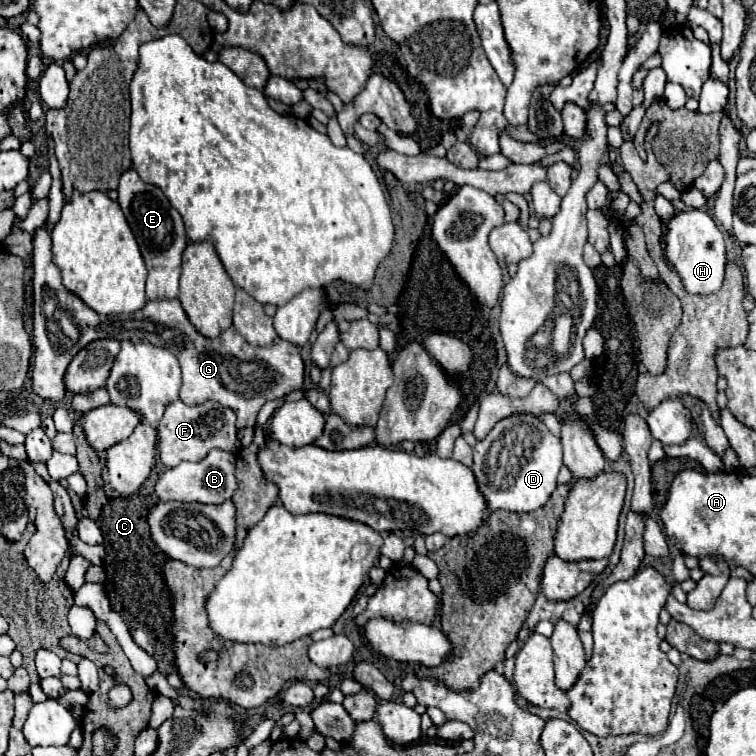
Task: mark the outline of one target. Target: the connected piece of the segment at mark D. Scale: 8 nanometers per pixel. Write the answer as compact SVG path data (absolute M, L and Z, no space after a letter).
M513 415L499 421L485 439L477 441L471 471L489 511L505 509L511 513L529 513L547 503L557 487L561 465L561 441L551 435L545 423L533 415Z

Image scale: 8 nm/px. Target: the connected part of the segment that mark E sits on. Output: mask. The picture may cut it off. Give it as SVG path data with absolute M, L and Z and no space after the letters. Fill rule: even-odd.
M127 169L121 175L119 187L119 207L125 213L125 219L137 239L141 255L145 259L147 275L147 297L149 299L175 299L179 293L179 275L181 275L181 255L187 247L185 225L175 207L171 207L169 199L159 191L159 187L141 181L135 169Z

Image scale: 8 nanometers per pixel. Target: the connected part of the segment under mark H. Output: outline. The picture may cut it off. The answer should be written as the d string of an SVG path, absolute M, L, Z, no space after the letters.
M699 209L675 211L667 221L667 227L663 233L663 251L665 251L667 263L681 277L681 283L687 293L711 295L719 291L719 287L723 285L725 265L727 265L725 237L705 211L699 211Z

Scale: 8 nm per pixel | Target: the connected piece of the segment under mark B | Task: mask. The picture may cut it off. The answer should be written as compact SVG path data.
M211 451L203 461L199 463L189 463L183 461L173 469L167 469L157 485L155 485L155 495L159 499L177 499L177 501L199 501L199 503L223 503L225 499L231 499L233 491L237 487L235 481L235 455L227 451Z

